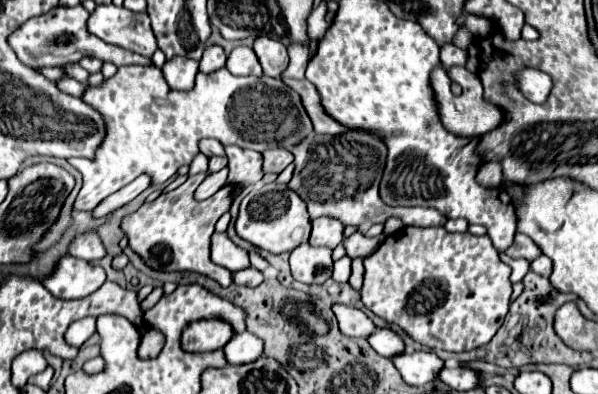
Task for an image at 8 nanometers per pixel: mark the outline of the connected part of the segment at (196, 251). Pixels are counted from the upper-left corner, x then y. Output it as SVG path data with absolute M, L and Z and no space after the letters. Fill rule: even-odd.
M206 172L196 174L196 176L188 176L188 180L180 188L176 188L172 192L164 192L162 198L156 198L154 202L148 202L146 208L138 208L136 214L128 214L122 220L120 228L128 236L128 246L136 254L140 254L140 258L152 270L160 270L160 272L198 272L198 274L204 274L204 276L216 280L220 286L230 286L232 284L232 274L226 268L216 266L210 260L208 240L214 232L214 224L218 222L218 218L224 212L230 210L232 192L236 190L236 186L226 184L212 198L208 198L204 202L196 202L194 190L198 188L198 184L204 178L206 178Z

